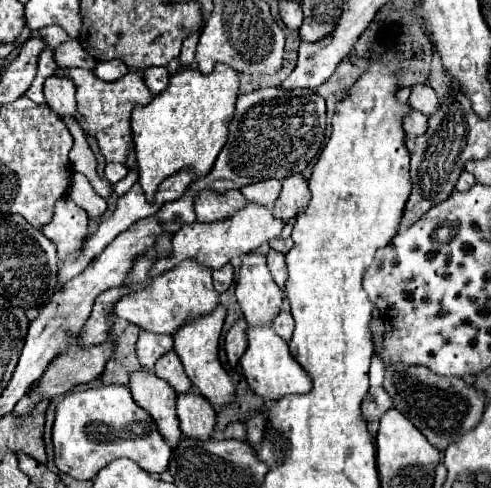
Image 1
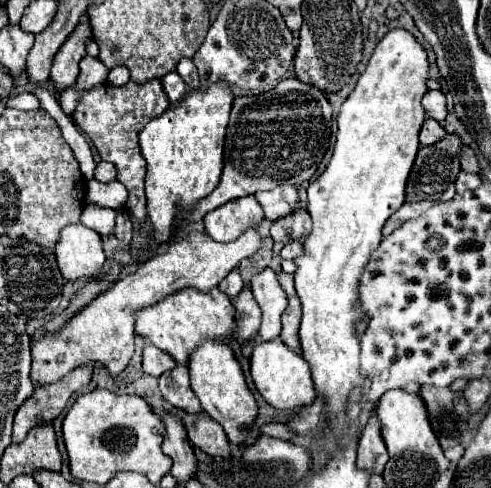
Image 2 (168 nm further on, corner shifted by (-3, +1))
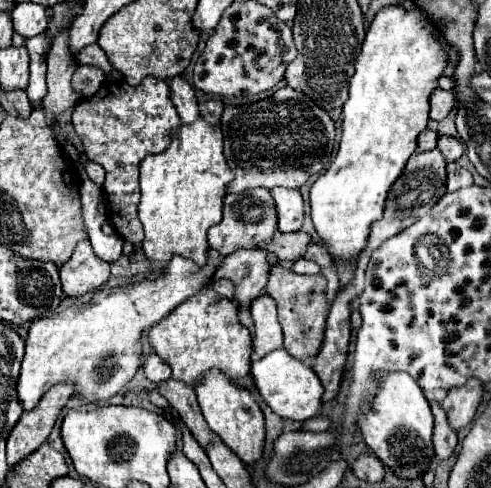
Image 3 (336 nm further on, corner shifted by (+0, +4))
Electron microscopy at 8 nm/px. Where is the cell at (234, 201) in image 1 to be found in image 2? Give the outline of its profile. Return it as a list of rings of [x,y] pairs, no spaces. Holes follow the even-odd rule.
[[[255,195],[233,199],[205,215],[205,231],[215,241],[235,241],[249,227],[257,227],[265,219]]]

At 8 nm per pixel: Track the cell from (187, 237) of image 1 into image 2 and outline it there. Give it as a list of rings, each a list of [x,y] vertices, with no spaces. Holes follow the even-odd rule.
[[[257,229],[243,233],[233,243],[217,243],[207,233],[189,231],[181,241],[171,241],[167,251],[161,251],[139,265],[139,269],[119,279],[111,289],[97,295],[81,313],[75,313],[57,333],[45,333],[41,339],[31,341],[31,383],[49,385],[65,377],[69,371],[93,363],[103,365],[111,377],[117,377],[133,357],[135,337],[135,313],[149,305],[155,305],[181,289],[197,289],[201,293],[211,291],[231,273],[243,259],[251,257],[261,247],[261,235]]]

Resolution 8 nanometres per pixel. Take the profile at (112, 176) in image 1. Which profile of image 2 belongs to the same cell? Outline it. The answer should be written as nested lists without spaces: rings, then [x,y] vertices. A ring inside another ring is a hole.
[[[99,161],[97,167],[95,167],[95,175],[93,177],[97,181],[101,181],[101,183],[111,183],[111,181],[115,181],[115,175],[117,175],[117,171],[113,169],[113,165],[109,165],[105,161]]]

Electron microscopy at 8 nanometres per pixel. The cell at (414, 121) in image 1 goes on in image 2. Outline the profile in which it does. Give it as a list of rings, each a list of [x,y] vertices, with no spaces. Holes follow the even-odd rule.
[[[427,119],[427,121],[423,123],[423,127],[421,127],[421,133],[419,133],[419,143],[421,143],[423,147],[427,147],[427,145],[433,145],[433,143],[441,141],[443,137],[445,137],[445,129],[443,129],[437,121]]]

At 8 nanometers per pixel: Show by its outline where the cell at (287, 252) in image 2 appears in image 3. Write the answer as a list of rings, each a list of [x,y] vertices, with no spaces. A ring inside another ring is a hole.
[[[310,242],[310,246],[308,246],[308,252],[304,254],[304,258],[306,260],[312,260],[312,262],[316,262],[316,264],[320,264],[322,268],[326,268],[326,266],[330,266],[330,254],[320,246],[320,244],[314,244],[314,242]]]

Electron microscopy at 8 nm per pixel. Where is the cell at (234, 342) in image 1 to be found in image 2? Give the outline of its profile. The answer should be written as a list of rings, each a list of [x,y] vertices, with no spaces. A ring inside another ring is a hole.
[[[245,287],[233,301],[235,307],[235,319],[237,319],[237,337],[239,341],[247,341],[249,337],[257,335],[259,323],[261,323],[261,309],[253,299],[253,293],[249,287]]]

